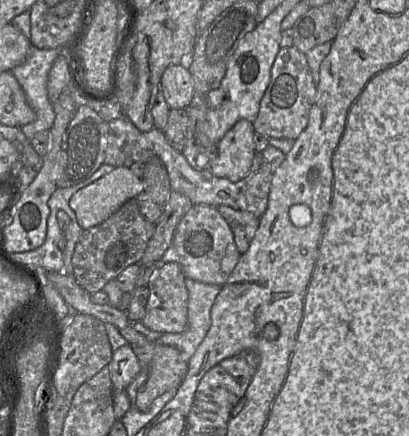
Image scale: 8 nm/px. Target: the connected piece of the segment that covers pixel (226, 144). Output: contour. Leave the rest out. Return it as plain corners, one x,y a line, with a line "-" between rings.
241,119
219,141
216,154
210,161
213,175
232,182
245,178
255,153
253,123

